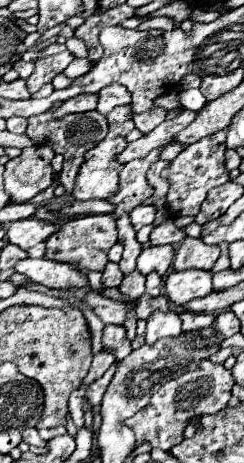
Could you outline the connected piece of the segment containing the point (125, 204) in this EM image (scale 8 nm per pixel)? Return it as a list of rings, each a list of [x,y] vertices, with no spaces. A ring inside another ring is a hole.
[[[154,149],[142,159],[128,161],[124,169],[120,171],[120,187],[118,193],[112,197],[112,203],[116,205],[114,217],[120,217],[122,213],[130,213],[134,207],[138,207],[146,197],[154,193],[154,189],[148,185],[146,171],[152,163],[156,163],[160,157],[160,149]]]

